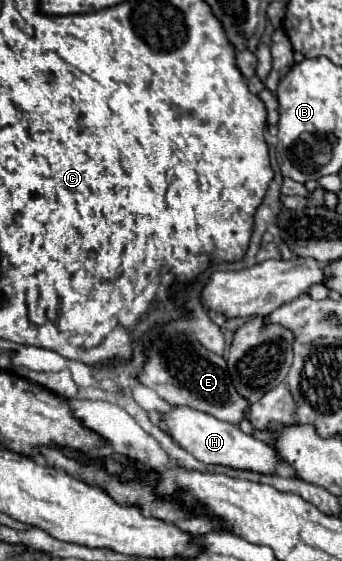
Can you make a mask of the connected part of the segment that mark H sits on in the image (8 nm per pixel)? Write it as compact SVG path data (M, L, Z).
M175 407L173 411L163 413L163 419L169 425L169 435L173 437L173 441L177 441L185 451L189 451L195 459L203 463L215 463L215 465L225 465L231 469L245 469L245 471L263 473L263 475L273 475L275 467L283 463L279 453L271 445L255 439L253 435L245 435L239 427L219 421L213 415L201 413L197 409Z

